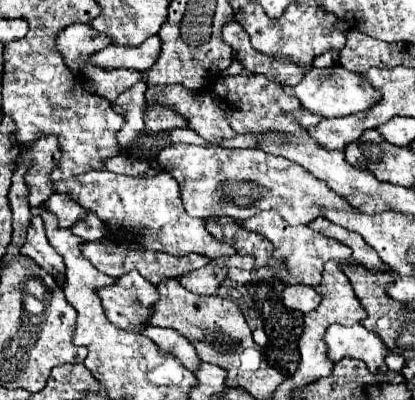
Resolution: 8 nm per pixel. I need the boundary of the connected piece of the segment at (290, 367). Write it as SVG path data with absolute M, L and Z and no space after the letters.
M271 280L271 282L255 282L255 284L247 284L247 290L249 294L253 296L255 300L255 306L259 308L261 316L263 316L263 324L265 324L265 334L269 338L267 346L263 348L263 358L265 362L279 370L281 374L289 376L297 370L297 364L299 364L299 348L297 348L297 342L303 334L303 314L297 312L297 310L289 310L283 306L281 302L281 292L283 292L283 282L279 280Z

